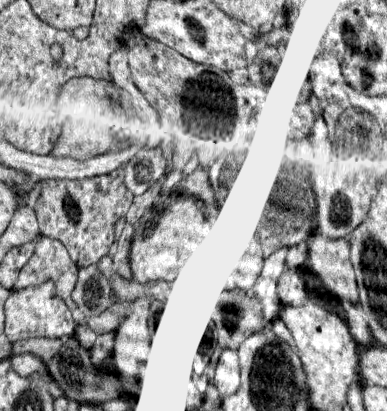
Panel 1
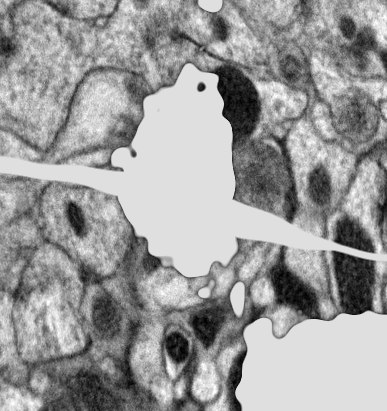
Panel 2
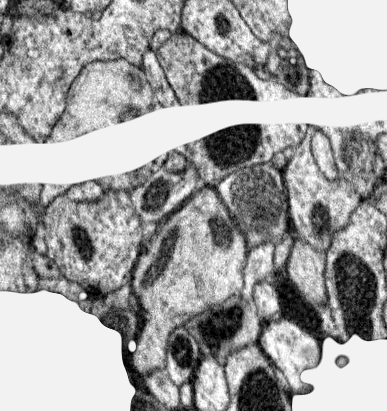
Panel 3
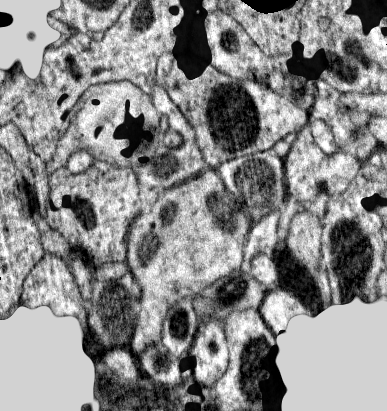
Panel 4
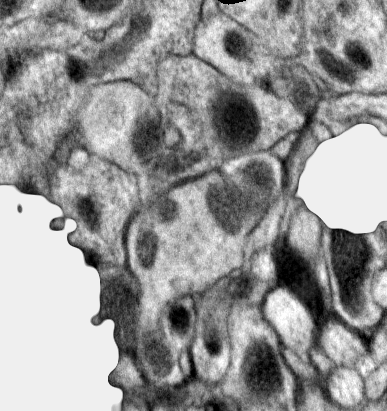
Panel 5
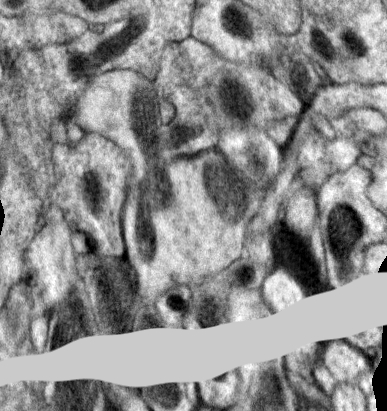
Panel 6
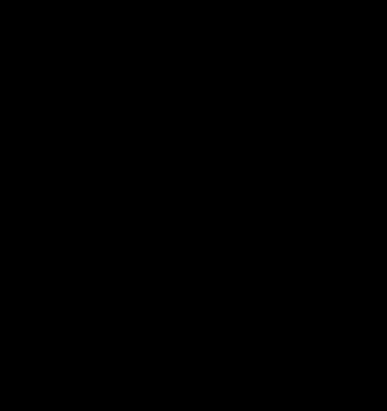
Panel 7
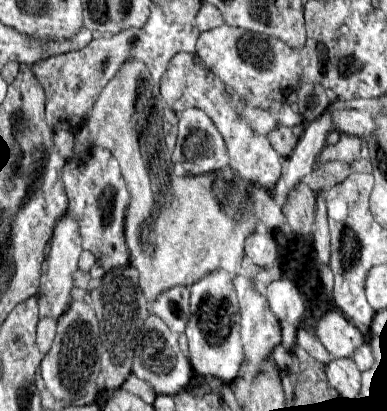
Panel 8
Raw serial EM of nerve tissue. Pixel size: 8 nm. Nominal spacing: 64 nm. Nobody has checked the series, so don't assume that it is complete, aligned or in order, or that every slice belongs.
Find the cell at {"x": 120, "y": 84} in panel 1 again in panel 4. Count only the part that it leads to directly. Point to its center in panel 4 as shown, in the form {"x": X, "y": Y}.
{"x": 169, "y": 167}

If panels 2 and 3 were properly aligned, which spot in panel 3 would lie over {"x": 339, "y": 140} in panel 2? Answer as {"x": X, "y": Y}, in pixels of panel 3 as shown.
{"x": 338, "y": 182}

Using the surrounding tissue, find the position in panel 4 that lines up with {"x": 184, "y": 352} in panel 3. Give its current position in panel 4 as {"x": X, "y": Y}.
{"x": 182, "y": 329}

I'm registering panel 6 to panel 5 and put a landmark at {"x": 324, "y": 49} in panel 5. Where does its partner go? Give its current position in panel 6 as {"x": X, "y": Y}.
{"x": 320, "y": 32}

